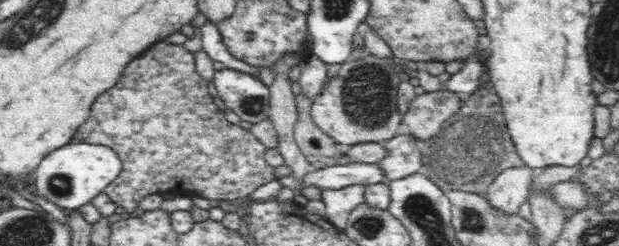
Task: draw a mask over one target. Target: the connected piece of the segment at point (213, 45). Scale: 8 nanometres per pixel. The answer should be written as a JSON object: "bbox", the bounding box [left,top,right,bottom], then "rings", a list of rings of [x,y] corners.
{"bbox":[200,21,261,80],"rings":[[[206,21],[204,25],[200,27],[200,30],[203,52],[205,52],[211,60],[221,62],[225,65],[225,68],[249,74],[257,78],[257,80],[260,80],[261,72],[259,72],[257,67],[238,61],[235,57],[230,56],[228,49],[225,47],[225,44],[223,44],[223,40],[221,40],[221,34],[219,34],[217,24]]]}

